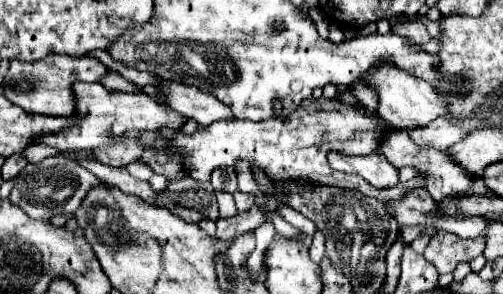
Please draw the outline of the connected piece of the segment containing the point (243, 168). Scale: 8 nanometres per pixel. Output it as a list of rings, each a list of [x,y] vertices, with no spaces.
[[[237,162],[235,166],[237,170],[238,189],[242,192],[247,192],[255,196],[257,205],[263,204],[264,195],[260,192],[253,174],[253,168],[247,162]]]

